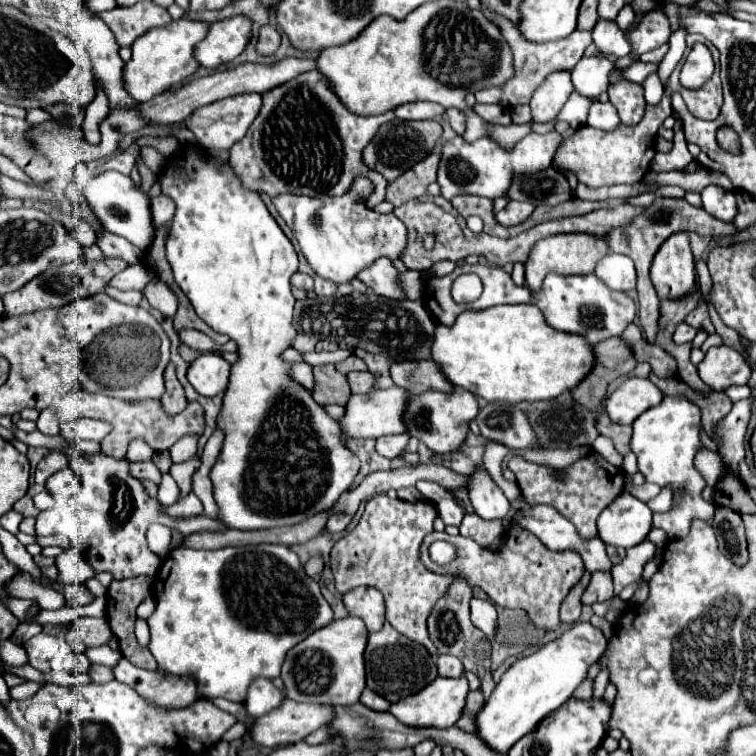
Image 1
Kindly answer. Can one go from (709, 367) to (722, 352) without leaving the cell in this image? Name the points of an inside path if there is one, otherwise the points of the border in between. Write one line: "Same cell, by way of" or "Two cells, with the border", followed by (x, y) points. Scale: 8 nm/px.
Same cell, by way of (712, 367)

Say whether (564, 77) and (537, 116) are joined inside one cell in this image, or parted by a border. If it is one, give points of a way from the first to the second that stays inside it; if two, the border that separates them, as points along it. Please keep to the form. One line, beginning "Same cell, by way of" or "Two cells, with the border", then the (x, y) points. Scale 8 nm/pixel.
Same cell, by way of (549, 97)

